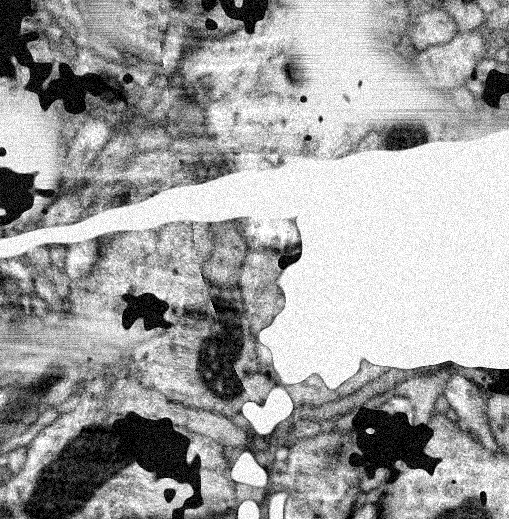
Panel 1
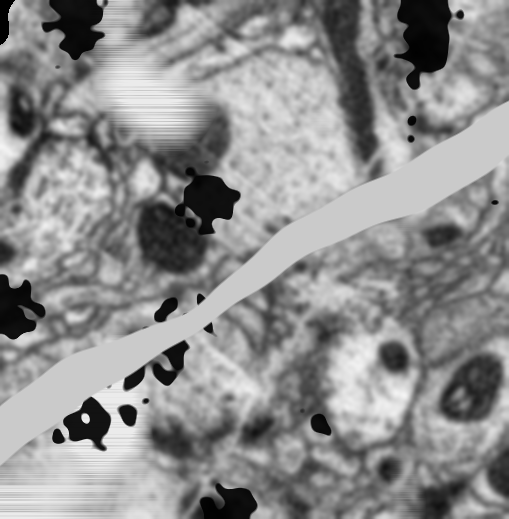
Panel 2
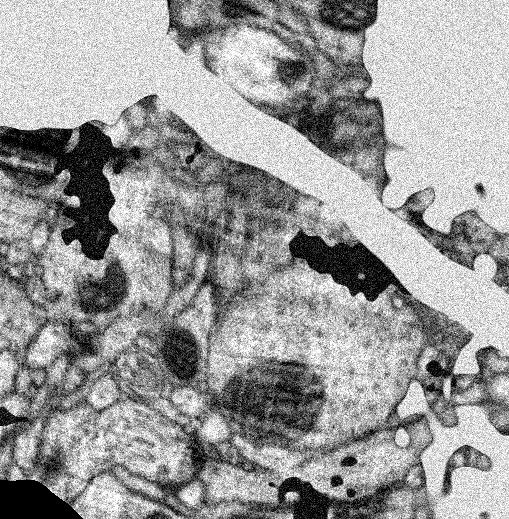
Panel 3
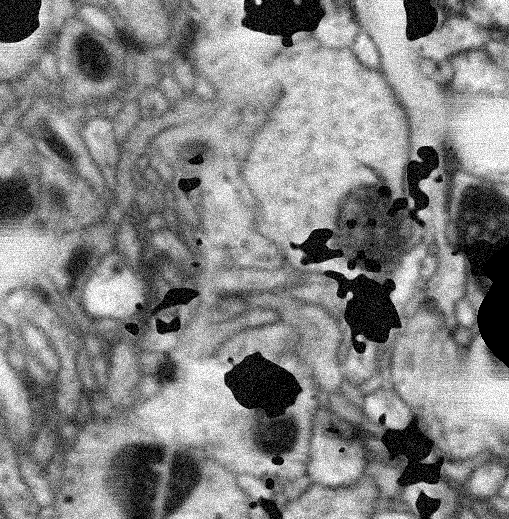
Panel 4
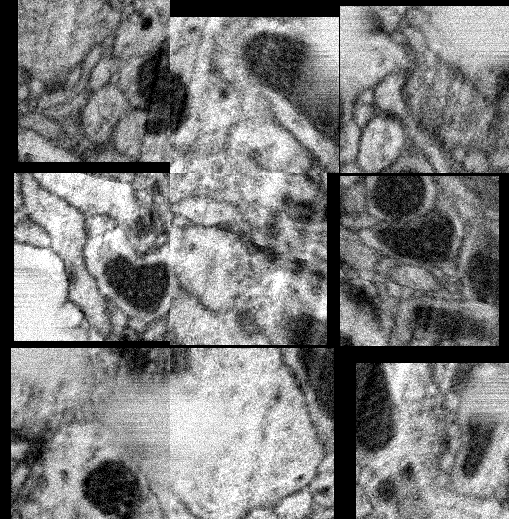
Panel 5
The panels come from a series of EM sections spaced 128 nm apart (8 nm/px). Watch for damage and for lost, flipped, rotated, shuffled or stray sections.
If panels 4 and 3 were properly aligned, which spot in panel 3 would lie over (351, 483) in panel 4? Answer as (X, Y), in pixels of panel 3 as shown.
(46, 353)

